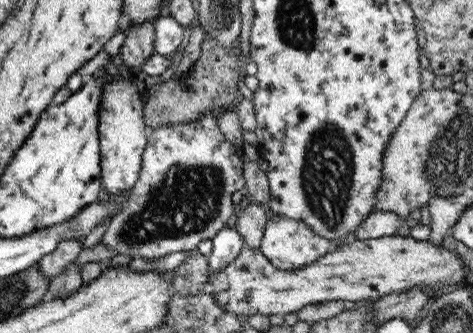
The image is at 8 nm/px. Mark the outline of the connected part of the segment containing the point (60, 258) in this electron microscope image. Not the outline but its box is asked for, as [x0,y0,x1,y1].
[38,238,82,279]

